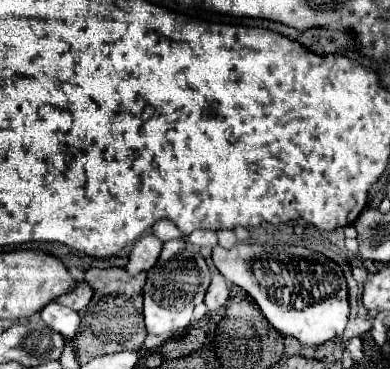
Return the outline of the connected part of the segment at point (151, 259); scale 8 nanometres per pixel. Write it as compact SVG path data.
M154 233L142 235L142 237L134 243L134 247L132 247L132 251L130 251L130 259L128 259L126 269L128 269L132 275L136 275L136 273L140 273L140 271L148 271L148 269L156 263L160 251L162 251L162 241L160 241Z

